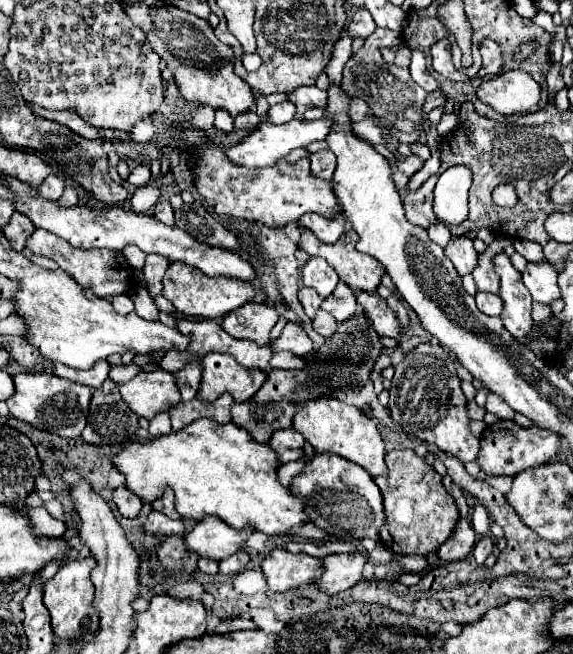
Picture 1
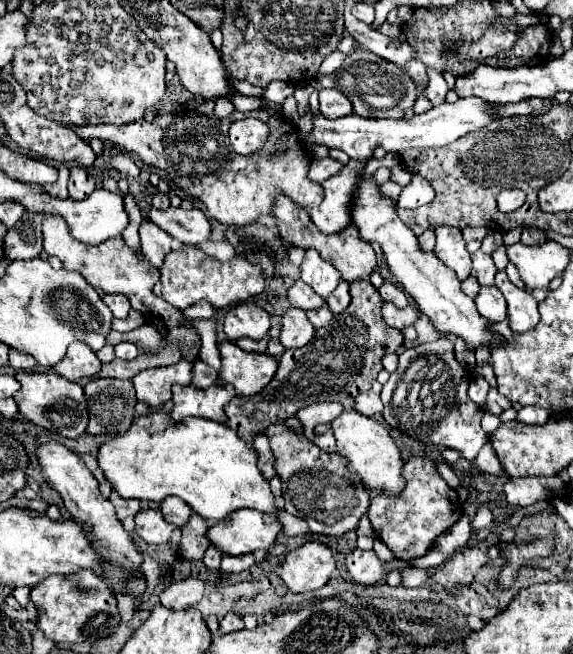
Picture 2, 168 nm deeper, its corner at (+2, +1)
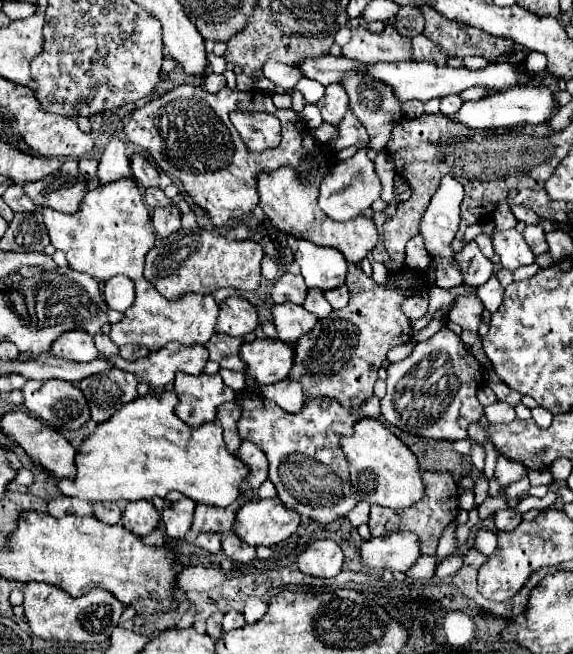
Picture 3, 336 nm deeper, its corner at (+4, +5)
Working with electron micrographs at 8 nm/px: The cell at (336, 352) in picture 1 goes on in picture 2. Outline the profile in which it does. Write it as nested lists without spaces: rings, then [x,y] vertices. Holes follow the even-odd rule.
[[[369,280],[351,282],[349,292],[351,292],[349,308],[343,314],[333,316],[331,322],[325,328],[319,328],[315,332],[315,338],[309,344],[305,344],[303,348],[285,350],[285,354],[279,358],[279,370],[277,370],[275,378],[259,394],[255,394],[255,396],[235,396],[225,406],[225,414],[229,418],[227,426],[231,430],[235,430],[241,440],[251,444],[253,438],[259,434],[259,430],[263,430],[263,426],[269,426],[271,422],[277,422],[277,420],[291,418],[303,406],[309,406],[309,404],[321,402],[321,400],[335,400],[335,402],[341,402],[341,404],[351,404],[359,392],[365,392],[365,390],[371,388],[377,374],[383,370],[381,358],[389,352],[395,352],[403,344],[403,332],[385,324],[385,320],[381,316],[383,298],[381,298],[379,290]]]

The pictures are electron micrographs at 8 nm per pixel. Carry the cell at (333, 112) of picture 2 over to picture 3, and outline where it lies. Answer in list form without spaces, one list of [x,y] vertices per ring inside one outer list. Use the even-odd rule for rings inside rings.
[[[341,84],[327,86],[325,96],[317,102],[317,108],[321,110],[321,116],[329,124],[339,124],[349,108],[349,98]]]

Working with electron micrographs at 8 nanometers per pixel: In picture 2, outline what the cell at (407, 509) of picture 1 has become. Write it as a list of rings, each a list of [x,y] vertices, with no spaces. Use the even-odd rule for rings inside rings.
[[[411,458],[405,462],[407,486],[399,498],[387,498],[387,494],[373,494],[369,506],[369,520],[377,538],[387,544],[395,558],[413,560],[425,556],[435,544],[437,536],[451,528],[463,514],[459,494],[447,486],[437,472],[437,466],[429,458]]]

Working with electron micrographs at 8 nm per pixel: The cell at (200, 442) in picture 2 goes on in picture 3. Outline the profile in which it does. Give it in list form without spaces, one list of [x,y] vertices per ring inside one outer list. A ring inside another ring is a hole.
[[[151,392],[143,398],[135,398],[125,404],[111,420],[97,426],[97,430],[81,444],[75,456],[77,478],[75,480],[59,480],[59,490],[68,497],[83,498],[91,502],[135,502],[135,500],[151,500],[155,496],[165,498],[169,492],[181,492],[197,504],[219,506],[225,508],[233,504],[241,496],[241,484],[249,476],[249,468],[229,454],[223,442],[223,430],[217,422],[205,422],[199,428],[181,426],[171,428],[167,438],[163,438],[163,420],[161,420],[161,392]]]

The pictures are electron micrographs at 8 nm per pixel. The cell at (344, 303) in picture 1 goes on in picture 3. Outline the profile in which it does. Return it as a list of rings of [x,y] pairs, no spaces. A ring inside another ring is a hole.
[[[339,286],[339,288],[333,288],[333,290],[327,290],[325,292],[325,298],[327,302],[333,306],[333,308],[345,308],[347,302],[349,302],[349,290],[347,286]]]

